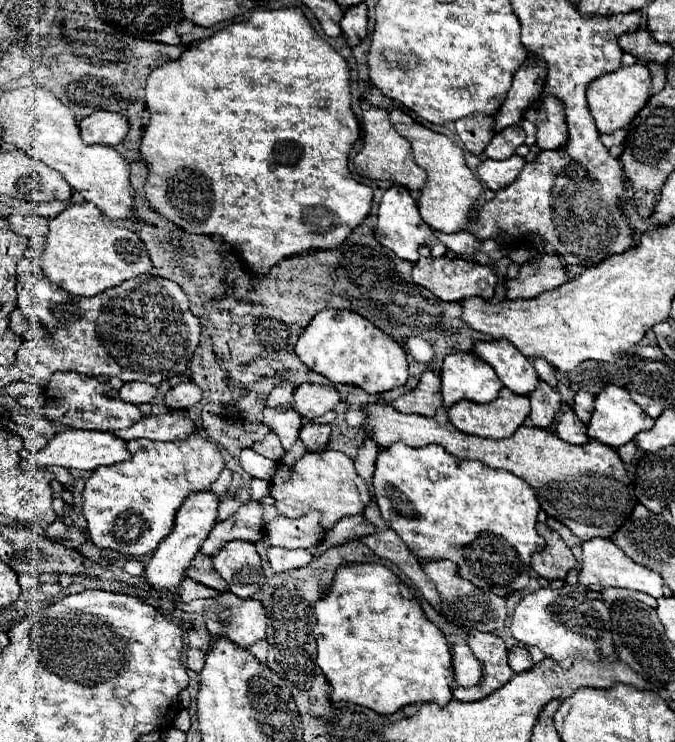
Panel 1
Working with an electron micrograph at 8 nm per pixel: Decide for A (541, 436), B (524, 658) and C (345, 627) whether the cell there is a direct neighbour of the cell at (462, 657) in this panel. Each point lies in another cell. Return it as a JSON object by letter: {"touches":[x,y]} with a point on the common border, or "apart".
{"A":"apart","B":"apart","C":{"touches":[452,666]}}

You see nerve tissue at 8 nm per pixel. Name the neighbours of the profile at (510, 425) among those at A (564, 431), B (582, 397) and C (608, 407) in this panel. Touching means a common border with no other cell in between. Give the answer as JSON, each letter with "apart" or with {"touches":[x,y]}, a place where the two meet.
{"A":"apart","B":"apart","C":"apart"}

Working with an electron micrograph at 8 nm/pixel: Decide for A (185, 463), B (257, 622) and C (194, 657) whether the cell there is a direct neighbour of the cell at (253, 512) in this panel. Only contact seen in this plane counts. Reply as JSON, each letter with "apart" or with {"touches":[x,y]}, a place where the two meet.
{"A":"apart","B":"apart","C":"apart"}

